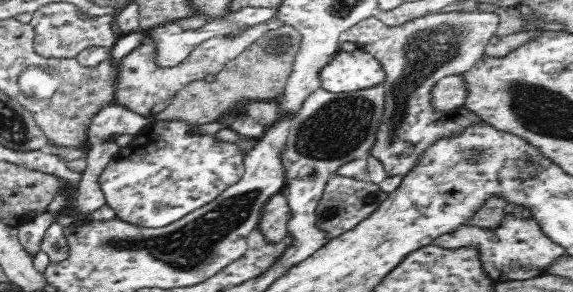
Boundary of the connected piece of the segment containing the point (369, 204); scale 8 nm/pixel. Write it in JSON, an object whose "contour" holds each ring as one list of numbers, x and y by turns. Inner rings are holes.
{"contour":[[337,172,331,175,323,191,322,199,316,208,316,226,326,230,326,242,364,221,380,204,388,199,388,194,379,188,379,184,369,180,358,181,353,177,344,177]]}

